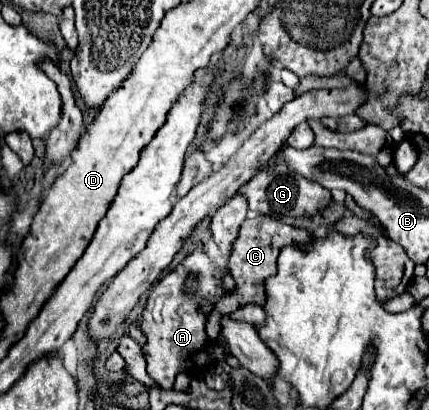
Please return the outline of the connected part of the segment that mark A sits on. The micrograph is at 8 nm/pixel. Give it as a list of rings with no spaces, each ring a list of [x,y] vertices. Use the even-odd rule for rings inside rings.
[[[196,249],[190,253],[174,271],[166,273],[152,289],[148,297],[146,311],[142,313],[142,323],[140,327],[144,329],[148,343],[144,349],[146,357],[146,371],[148,375],[162,387],[162,389],[172,389],[174,379],[180,371],[198,377],[206,373],[212,365],[218,361],[212,359],[212,347],[222,347],[224,349],[224,359],[230,355],[228,343],[224,343],[224,337],[218,335],[216,341],[210,341],[206,335],[206,319],[208,313],[200,309],[200,301],[212,301],[226,295],[226,289],[222,287],[222,277],[230,273],[228,267],[218,267],[212,263],[212,259],[202,251]]]

